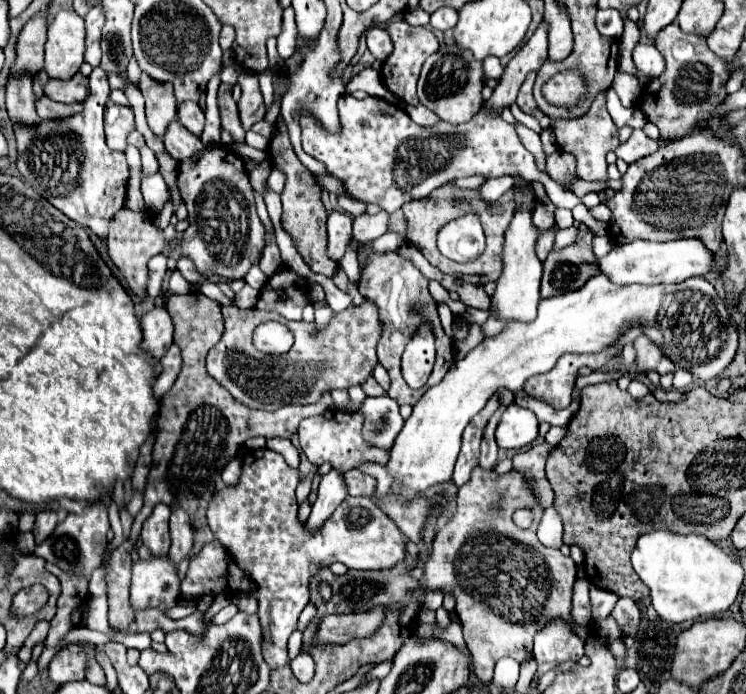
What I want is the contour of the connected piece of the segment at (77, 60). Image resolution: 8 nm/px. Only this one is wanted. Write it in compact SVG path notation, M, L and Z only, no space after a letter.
M59 11L49 23L45 73L51 79L71 79L85 55L85 23L75 11Z

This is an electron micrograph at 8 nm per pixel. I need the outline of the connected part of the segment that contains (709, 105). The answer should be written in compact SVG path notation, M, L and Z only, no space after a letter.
M677 23L667 25L657 35L655 47L665 59L665 71L657 79L659 89L655 93L655 105L647 107L641 103L641 111L649 123L659 127L661 139L683 137L691 133L697 123L707 121L713 107L725 99L725 83L729 79L729 71L725 65L721 65L719 57L713 57L705 37L691 37L681 33Z

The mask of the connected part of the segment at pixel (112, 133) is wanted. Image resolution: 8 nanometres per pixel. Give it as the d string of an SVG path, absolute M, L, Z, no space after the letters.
M107 101L105 107L105 135L107 145L113 151L125 151L127 149L127 137L135 129L133 111L123 105L115 105L113 101Z

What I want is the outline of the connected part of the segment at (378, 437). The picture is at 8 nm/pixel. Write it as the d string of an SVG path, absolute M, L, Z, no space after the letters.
M367 397L359 409L365 415L363 437L375 447L391 449L395 437L403 427L403 417L399 415L399 405L391 397Z

